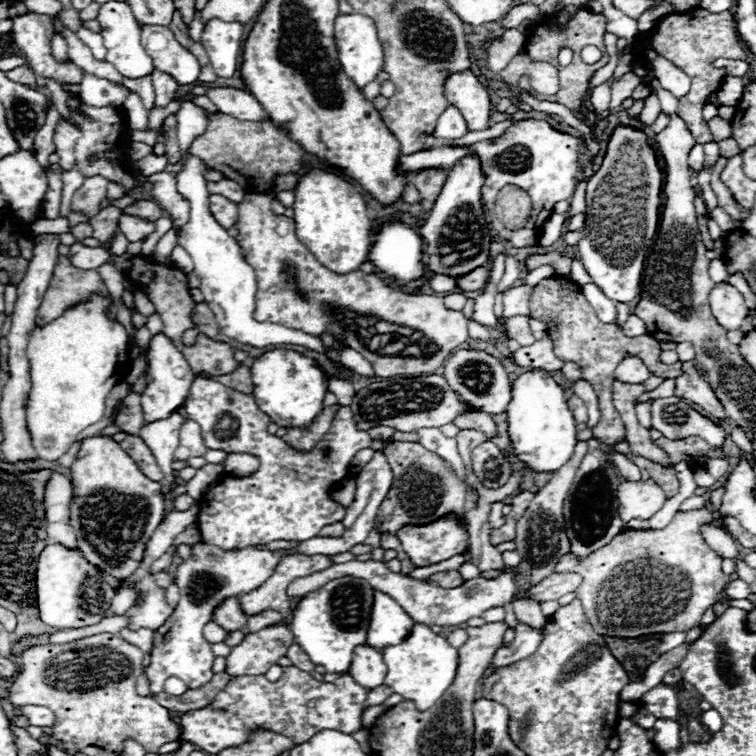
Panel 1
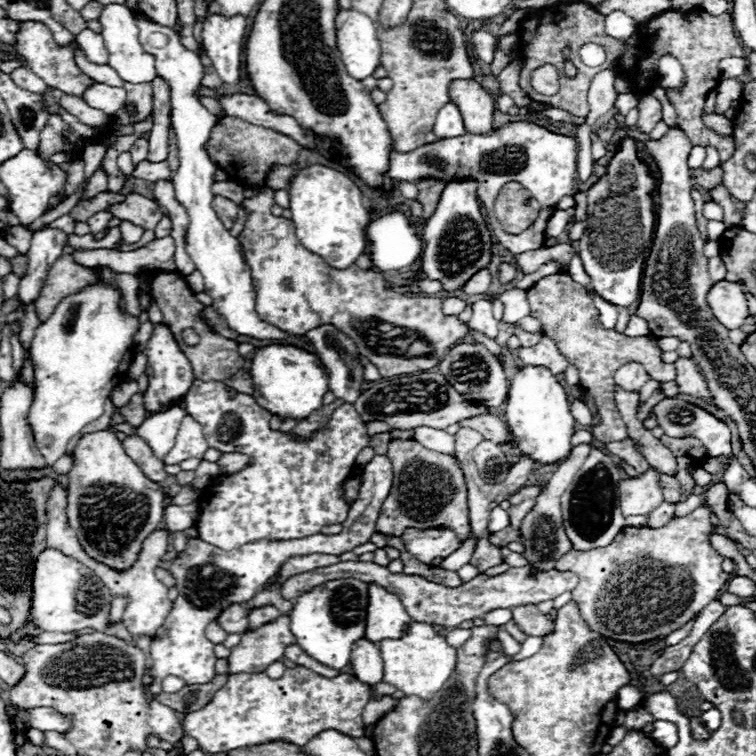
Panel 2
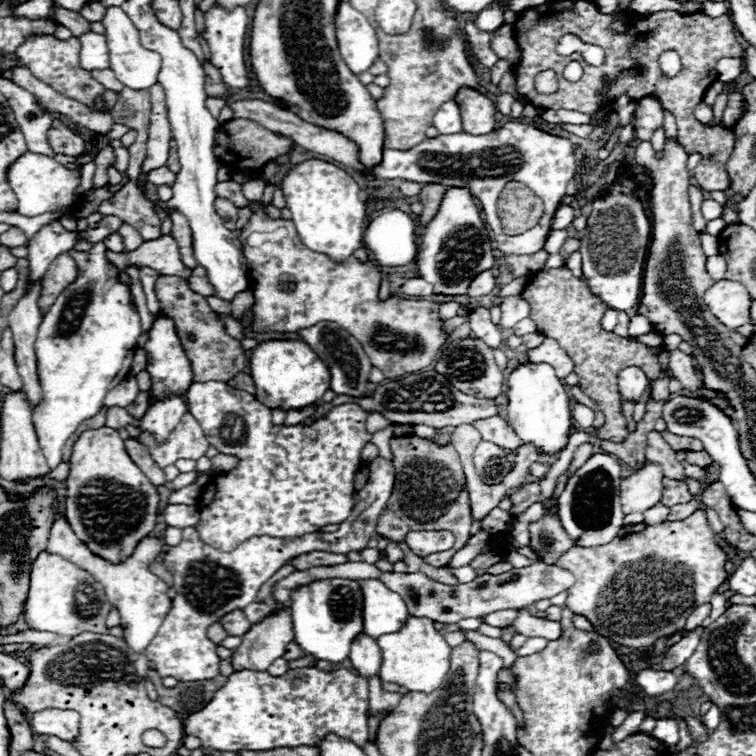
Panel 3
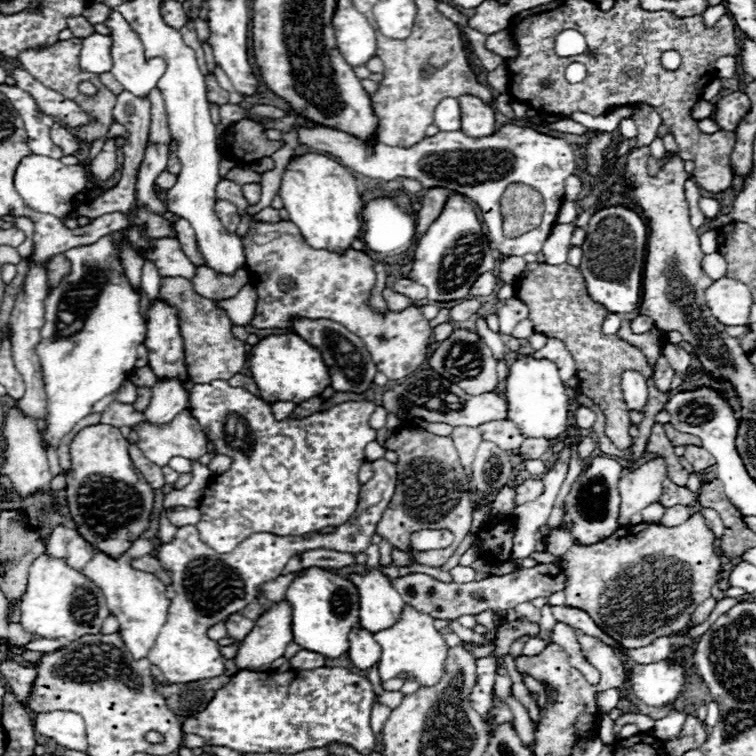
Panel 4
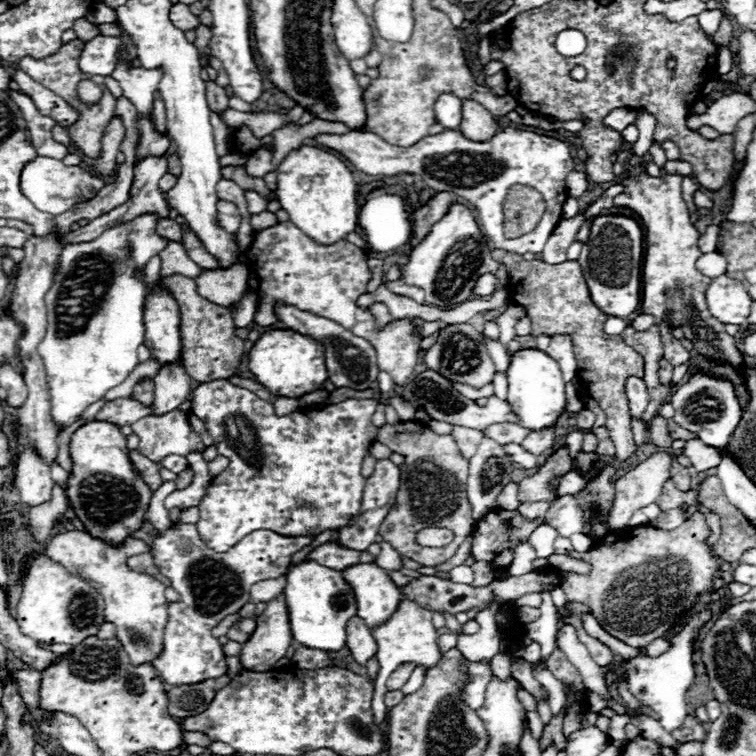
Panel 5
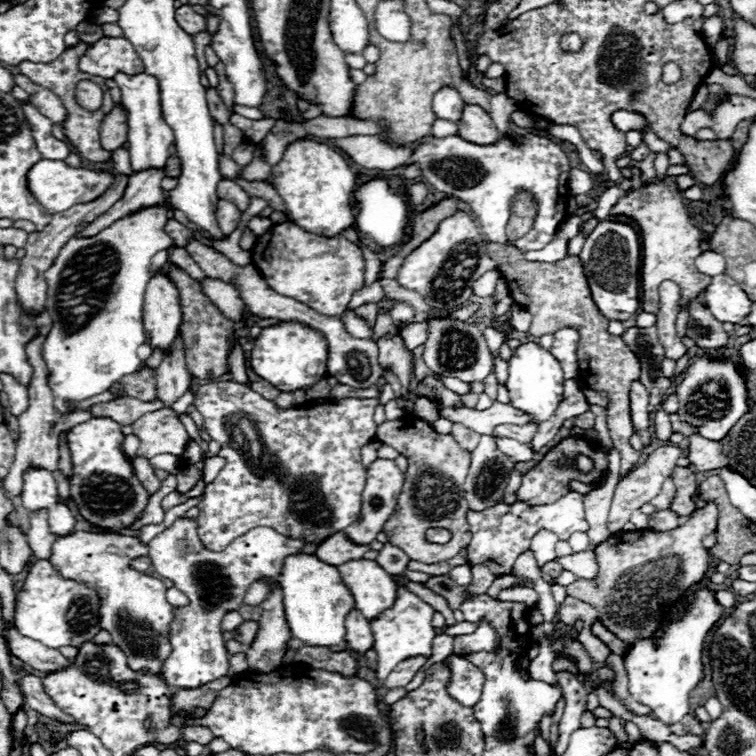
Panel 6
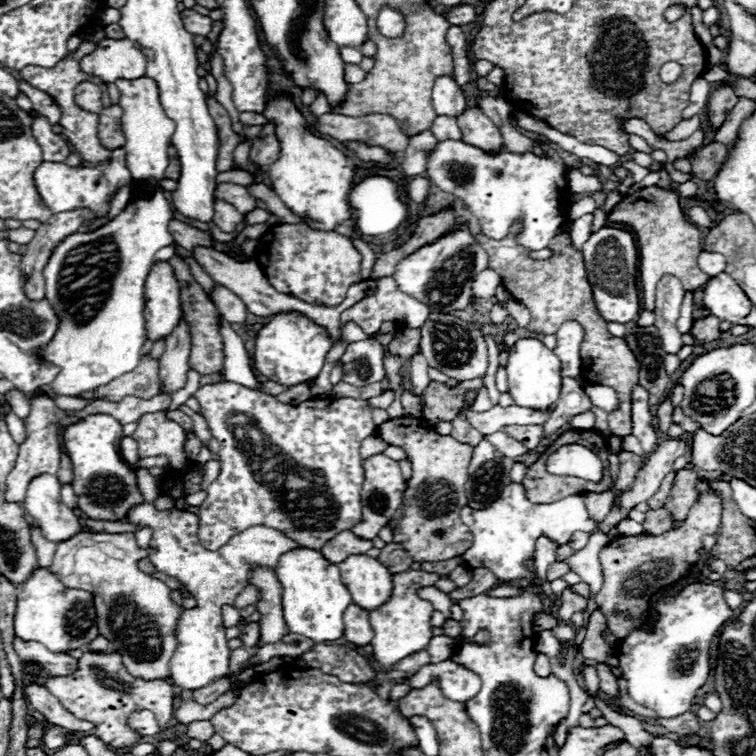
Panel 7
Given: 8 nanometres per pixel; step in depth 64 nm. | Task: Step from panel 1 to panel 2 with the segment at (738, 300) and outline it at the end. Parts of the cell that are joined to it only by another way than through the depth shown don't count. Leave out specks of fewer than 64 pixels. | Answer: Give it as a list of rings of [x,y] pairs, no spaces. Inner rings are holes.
[[[728,280],[716,282],[706,294],[706,302],[712,314],[718,318],[718,322],[728,330],[740,328],[750,316],[746,294],[736,282],[728,282]]]

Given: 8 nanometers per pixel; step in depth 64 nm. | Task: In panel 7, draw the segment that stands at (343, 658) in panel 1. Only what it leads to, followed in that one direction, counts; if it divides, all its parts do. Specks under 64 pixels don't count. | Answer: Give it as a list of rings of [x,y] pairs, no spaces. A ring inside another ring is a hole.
[[[298,546],[292,552],[280,556],[274,572],[282,584],[284,620],[290,632],[308,636],[318,644],[326,644],[342,638],[344,632],[342,616],[348,604],[352,604],[352,596],[340,580],[338,564],[332,564],[316,550]]]

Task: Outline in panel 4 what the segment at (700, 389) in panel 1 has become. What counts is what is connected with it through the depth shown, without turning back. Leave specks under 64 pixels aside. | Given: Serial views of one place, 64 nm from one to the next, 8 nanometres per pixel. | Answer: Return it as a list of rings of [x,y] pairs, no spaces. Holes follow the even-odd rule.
[[[670,342],[664,344],[662,354],[666,356],[668,364],[670,364],[670,366],[672,366],[672,368],[682,376],[682,378],[688,376],[688,368],[690,368],[692,354],[688,354],[686,350],[682,350],[678,344],[670,344]]]

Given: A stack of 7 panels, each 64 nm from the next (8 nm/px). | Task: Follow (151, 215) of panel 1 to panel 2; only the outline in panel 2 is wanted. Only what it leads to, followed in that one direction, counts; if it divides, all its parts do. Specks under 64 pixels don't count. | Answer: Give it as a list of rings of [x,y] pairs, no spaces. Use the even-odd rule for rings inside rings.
[[[136,192],[126,194],[124,202],[108,206],[106,210],[112,212],[120,220],[130,220],[136,226],[142,226],[144,228],[142,244],[148,244],[148,242],[152,242],[156,238],[154,228],[156,228],[156,224],[160,222],[160,218],[164,214],[162,208],[154,200],[148,200],[148,198],[144,198],[144,196],[136,194]]]

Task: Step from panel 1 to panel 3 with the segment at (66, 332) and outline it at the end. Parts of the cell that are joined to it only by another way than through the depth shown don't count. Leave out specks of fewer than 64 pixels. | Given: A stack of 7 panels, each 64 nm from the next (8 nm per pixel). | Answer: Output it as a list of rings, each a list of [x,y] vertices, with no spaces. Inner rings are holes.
[[[104,242],[84,252],[68,252],[76,262],[78,276],[56,296],[48,316],[44,316],[38,328],[38,340],[34,344],[44,400],[34,408],[32,422],[52,470],[60,464],[62,446],[68,436],[76,432],[80,422],[98,414],[106,392],[130,374],[136,344],[142,334],[130,288],[120,282],[120,270],[104,258],[106,252]]]

